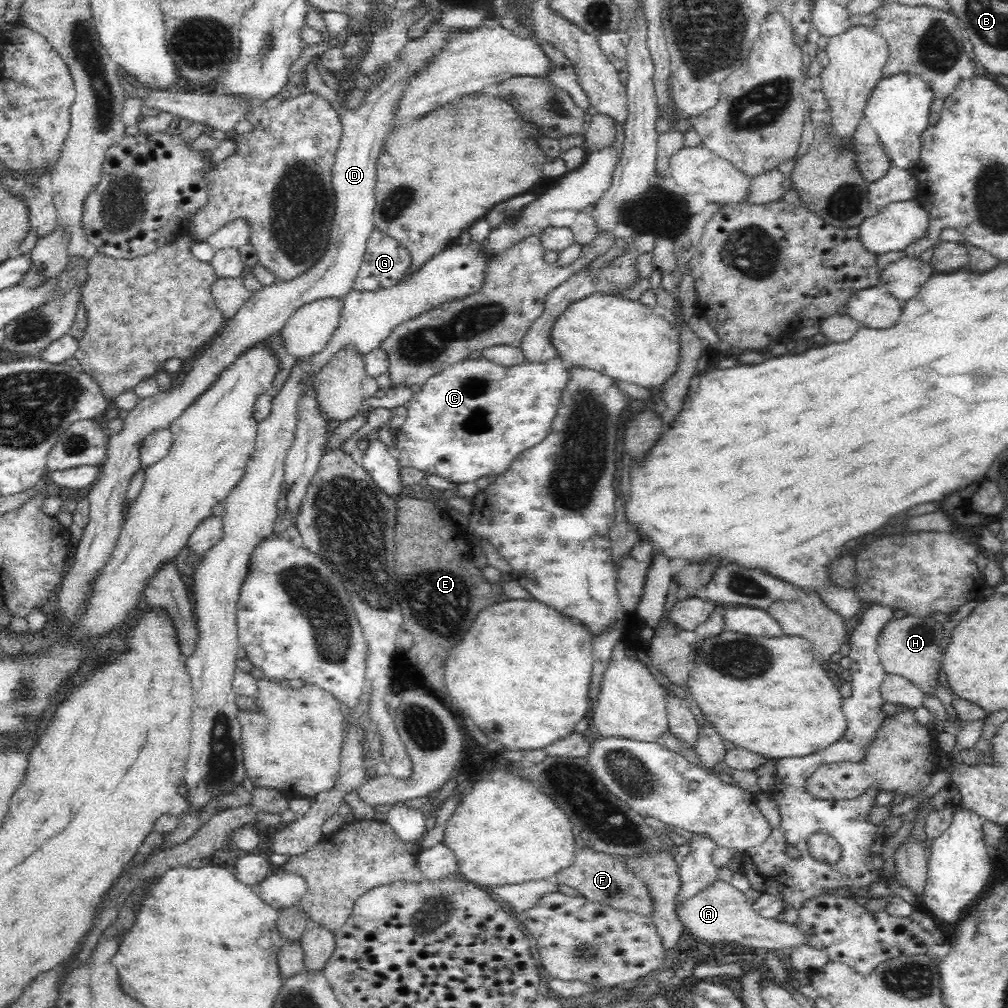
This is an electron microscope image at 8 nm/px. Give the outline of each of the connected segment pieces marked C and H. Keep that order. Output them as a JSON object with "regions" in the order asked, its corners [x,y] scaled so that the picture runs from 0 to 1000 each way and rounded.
{"regions":[[[[554,353],[543,358],[520,358],[518,361],[503,362],[494,361],[492,358],[487,358],[483,355],[476,356],[460,356],[452,361],[442,364],[440,367],[434,369],[424,375],[424,378],[419,382],[417,389],[409,392],[409,395],[404,399],[404,414],[401,421],[398,423],[397,429],[391,432],[391,443],[397,449],[394,457],[397,463],[409,463],[421,467],[424,470],[434,470],[441,476],[452,480],[462,480],[462,478],[472,478],[474,474],[486,472],[487,474],[498,470],[508,460],[512,452],[516,448],[523,447],[528,444],[528,441],[534,440],[540,437],[541,433],[547,426],[547,419],[552,411],[553,399],[557,393],[558,386],[563,380],[563,361]]],[[[898,611],[893,614],[885,613],[874,624],[871,630],[871,652],[879,670],[890,670],[909,681],[917,689],[925,690],[931,685],[931,673],[936,664],[937,648],[934,633],[936,632],[935,618],[925,612],[911,613]]]]}

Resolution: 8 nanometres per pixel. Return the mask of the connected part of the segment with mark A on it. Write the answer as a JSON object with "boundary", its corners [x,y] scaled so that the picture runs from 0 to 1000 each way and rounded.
{"boundary":[[[709,873],[688,889],[677,892],[671,902],[673,913],[681,926],[690,933],[700,933],[704,937],[731,935],[736,938],[771,942],[788,940],[799,937],[798,926],[787,917],[755,910],[742,895],[737,885],[730,883],[723,875]]]}

